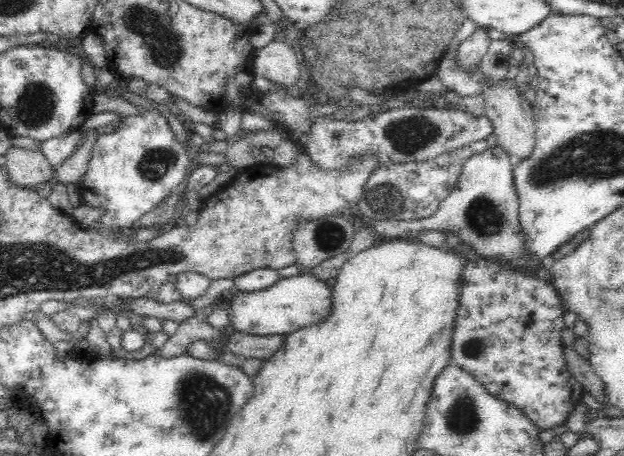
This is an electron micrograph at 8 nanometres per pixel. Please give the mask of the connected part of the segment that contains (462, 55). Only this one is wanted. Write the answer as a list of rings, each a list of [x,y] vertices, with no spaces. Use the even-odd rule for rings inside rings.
[[[480,28],[473,36],[462,41],[454,56],[455,66],[473,75],[473,72],[480,68],[483,56],[487,54],[491,39],[487,35],[485,28]]]

